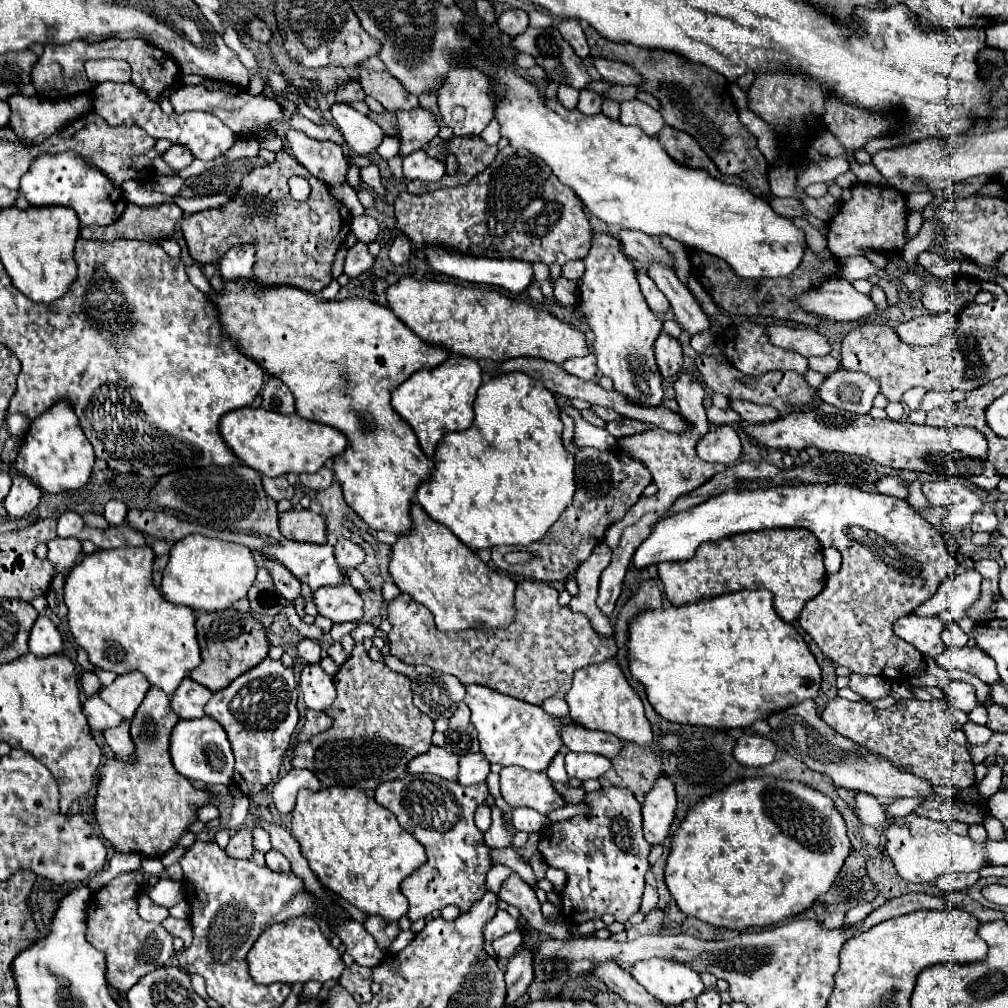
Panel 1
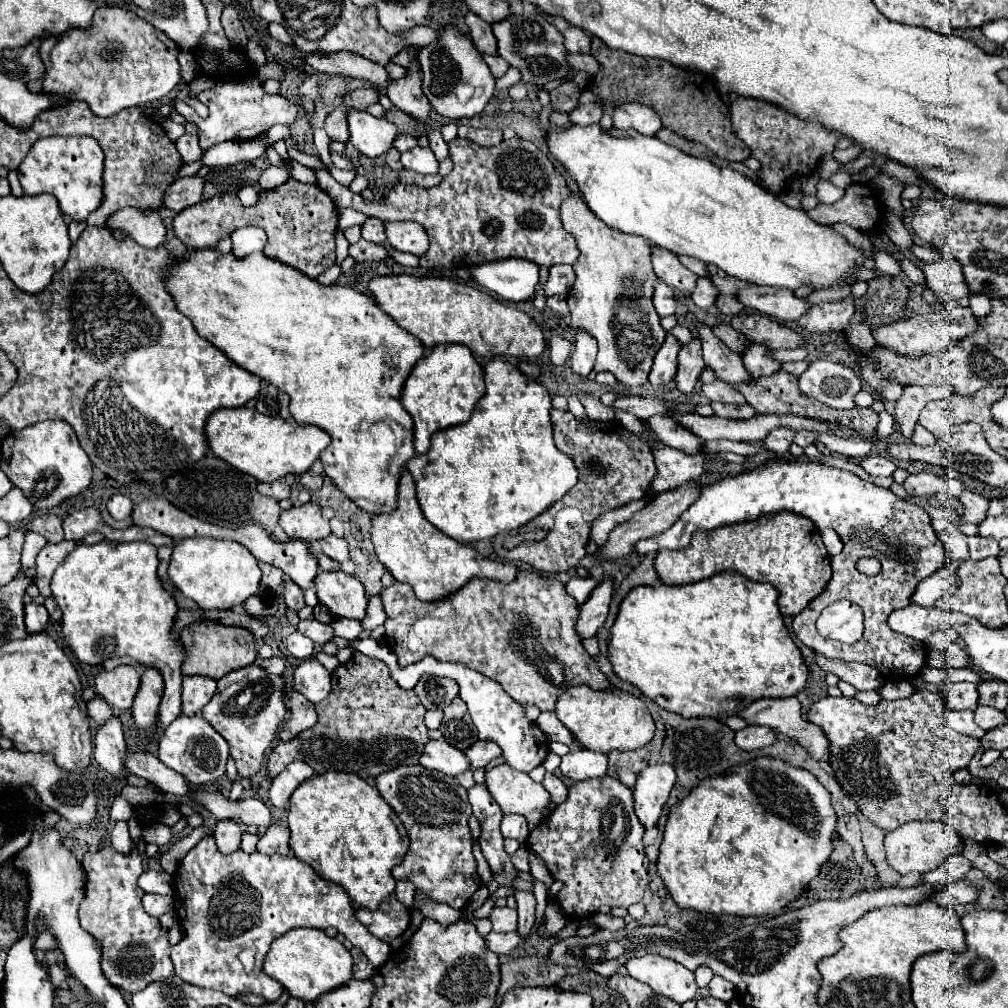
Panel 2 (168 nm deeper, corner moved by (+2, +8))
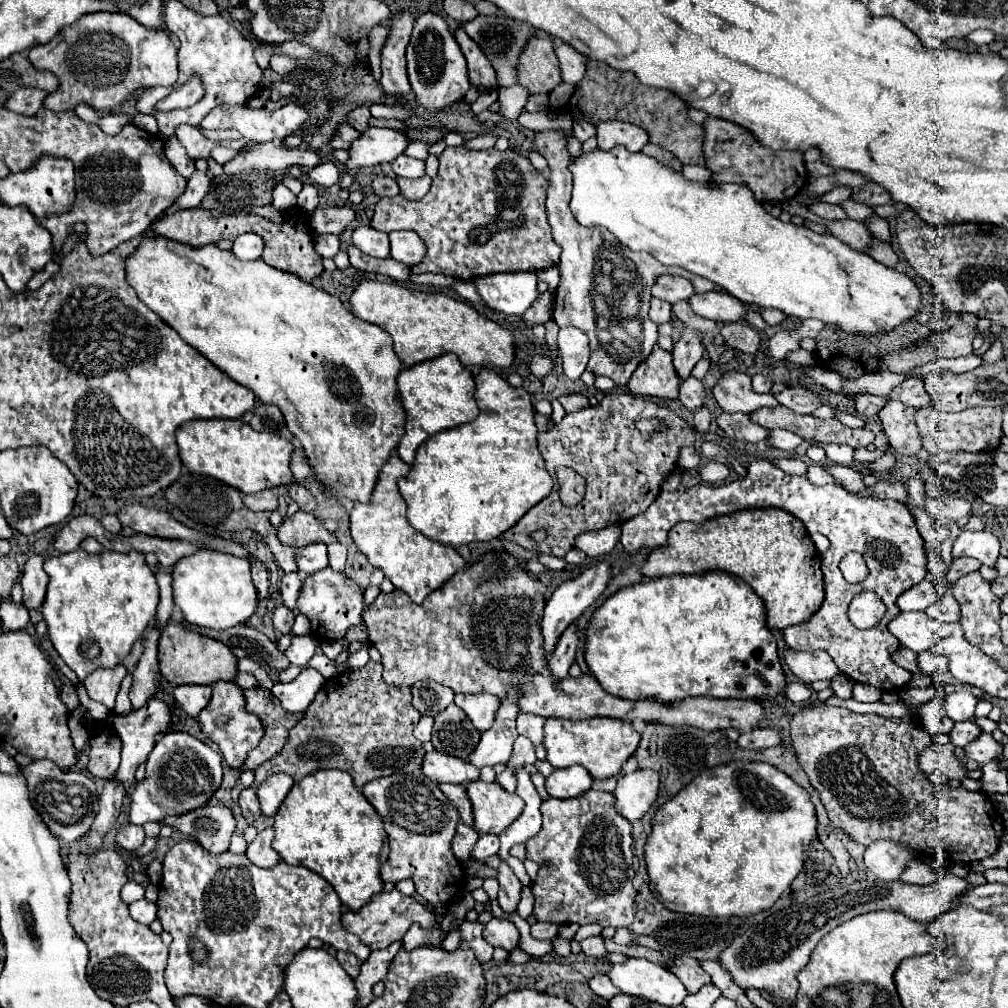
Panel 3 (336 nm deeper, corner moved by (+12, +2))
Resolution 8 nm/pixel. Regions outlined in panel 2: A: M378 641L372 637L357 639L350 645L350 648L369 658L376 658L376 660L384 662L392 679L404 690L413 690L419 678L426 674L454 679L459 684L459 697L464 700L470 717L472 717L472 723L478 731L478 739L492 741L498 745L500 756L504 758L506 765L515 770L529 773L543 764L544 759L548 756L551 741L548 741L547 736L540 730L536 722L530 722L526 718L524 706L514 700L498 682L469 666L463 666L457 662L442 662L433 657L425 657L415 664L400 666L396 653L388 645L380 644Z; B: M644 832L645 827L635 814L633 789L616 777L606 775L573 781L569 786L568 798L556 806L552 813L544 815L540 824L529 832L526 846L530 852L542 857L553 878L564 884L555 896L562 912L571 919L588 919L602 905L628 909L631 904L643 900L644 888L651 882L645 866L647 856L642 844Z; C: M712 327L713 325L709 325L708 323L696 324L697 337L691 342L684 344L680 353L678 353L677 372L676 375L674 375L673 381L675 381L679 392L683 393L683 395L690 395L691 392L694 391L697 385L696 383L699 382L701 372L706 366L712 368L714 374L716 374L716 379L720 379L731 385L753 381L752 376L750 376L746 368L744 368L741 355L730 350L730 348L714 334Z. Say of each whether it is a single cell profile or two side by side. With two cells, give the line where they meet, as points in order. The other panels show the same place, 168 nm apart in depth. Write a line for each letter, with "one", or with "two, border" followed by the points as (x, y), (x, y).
A: one
B: one
C: two, border (696, 338), (699, 340), (702, 358), (706, 365)

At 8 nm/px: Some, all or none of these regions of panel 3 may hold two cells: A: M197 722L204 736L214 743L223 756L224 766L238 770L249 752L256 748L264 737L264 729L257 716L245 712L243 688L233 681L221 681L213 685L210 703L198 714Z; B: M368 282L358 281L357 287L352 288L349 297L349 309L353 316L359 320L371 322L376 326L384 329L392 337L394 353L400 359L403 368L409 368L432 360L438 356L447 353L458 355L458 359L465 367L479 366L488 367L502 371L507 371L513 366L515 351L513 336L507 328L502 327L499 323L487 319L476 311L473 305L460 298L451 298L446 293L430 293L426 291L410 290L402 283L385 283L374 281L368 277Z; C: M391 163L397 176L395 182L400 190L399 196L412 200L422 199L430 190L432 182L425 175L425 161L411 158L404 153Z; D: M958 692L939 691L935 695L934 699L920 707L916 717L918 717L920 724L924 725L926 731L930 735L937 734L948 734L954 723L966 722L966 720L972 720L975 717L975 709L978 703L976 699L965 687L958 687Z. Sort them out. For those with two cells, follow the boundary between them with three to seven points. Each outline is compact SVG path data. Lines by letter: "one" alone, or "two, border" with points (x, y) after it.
A: one
B: one
C: two, border (425, 175), (415, 178), (397, 177)
D: two, border (946, 692), (943, 702), (944, 711), (955, 722)

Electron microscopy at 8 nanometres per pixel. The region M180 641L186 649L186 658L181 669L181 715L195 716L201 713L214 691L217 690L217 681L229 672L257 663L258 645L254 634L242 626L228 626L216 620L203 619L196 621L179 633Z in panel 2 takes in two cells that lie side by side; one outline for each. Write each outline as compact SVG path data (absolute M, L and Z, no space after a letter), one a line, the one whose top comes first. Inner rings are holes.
M204 618L182 628L179 637L186 649L186 658L181 669L183 676L206 676L218 681L229 672L257 663L259 642L254 639L250 630L242 626L228 626Z
M183 676L181 691L181 715L195 716L201 713L214 691L217 690L217 681L206 676Z

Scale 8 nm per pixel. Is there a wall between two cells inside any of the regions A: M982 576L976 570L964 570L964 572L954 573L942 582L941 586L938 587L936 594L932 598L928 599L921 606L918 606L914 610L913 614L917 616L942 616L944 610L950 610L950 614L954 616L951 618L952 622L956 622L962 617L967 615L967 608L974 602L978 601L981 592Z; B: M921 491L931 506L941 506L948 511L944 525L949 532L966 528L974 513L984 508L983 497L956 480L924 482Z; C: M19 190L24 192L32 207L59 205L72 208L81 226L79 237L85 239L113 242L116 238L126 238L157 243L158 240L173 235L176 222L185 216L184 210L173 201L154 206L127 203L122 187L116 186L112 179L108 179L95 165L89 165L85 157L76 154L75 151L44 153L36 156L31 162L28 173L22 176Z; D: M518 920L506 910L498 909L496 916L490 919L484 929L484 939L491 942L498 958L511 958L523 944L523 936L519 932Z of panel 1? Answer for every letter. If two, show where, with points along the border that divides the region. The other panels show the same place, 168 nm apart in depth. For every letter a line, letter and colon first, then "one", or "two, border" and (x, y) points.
A: one
B: one
C: two, border (127, 203), (123, 212), (111, 223), (107, 225), (83, 225), (81, 227)
D: two, border (518, 930), (512, 930), (491, 942)

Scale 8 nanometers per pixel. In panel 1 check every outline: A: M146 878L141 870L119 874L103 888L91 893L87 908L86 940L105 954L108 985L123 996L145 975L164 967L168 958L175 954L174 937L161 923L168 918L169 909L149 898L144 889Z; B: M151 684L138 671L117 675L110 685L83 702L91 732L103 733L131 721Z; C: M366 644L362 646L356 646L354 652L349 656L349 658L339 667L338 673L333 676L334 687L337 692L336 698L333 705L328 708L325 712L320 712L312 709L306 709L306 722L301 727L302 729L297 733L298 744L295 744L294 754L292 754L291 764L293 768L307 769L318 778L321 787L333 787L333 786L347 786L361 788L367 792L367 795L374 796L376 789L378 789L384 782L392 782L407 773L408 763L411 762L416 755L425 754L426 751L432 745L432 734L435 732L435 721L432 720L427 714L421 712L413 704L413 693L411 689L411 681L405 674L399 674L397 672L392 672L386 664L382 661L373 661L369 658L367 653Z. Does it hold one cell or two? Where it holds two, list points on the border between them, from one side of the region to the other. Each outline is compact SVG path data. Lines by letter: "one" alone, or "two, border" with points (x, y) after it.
A: two, border (143, 888), (137, 899), (138, 914), (144, 920), (161, 923)
B: two, border (99, 693), (99, 697), (126, 721)
C: two, border (325, 712), (332, 720), (329, 728), (316, 733), (310, 739), (299, 741)

